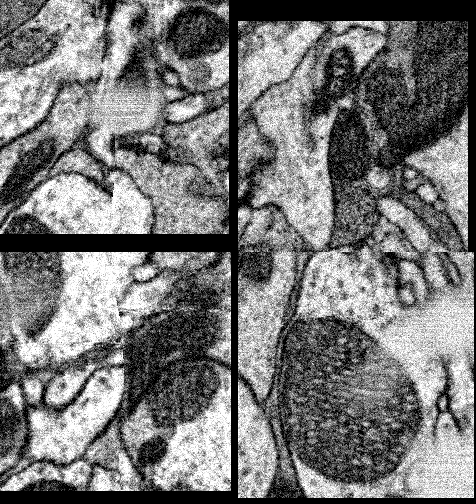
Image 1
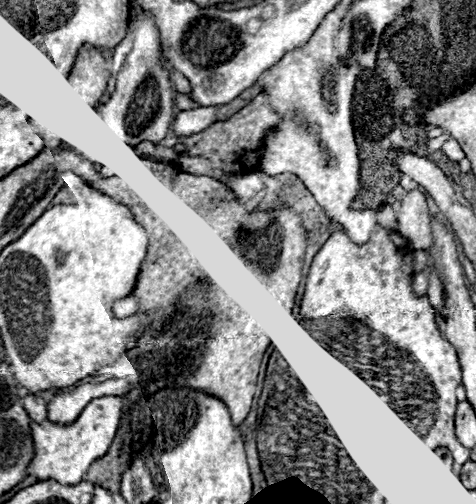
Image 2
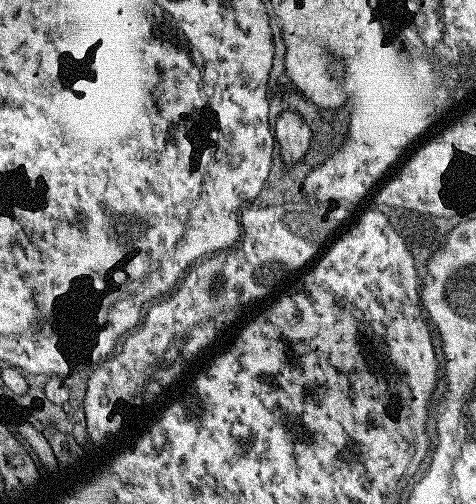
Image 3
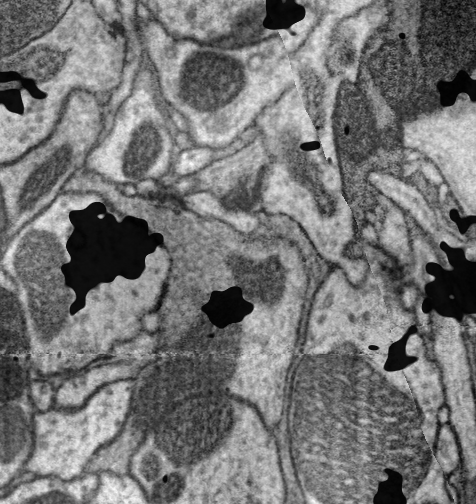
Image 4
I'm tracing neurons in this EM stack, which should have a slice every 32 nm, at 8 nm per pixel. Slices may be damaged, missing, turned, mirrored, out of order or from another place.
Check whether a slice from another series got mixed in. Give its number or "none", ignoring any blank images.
3

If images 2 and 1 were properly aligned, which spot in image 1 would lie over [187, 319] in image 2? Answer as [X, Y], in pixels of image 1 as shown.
[201, 289]

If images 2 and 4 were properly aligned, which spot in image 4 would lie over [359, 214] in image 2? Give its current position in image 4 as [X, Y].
[354, 260]

